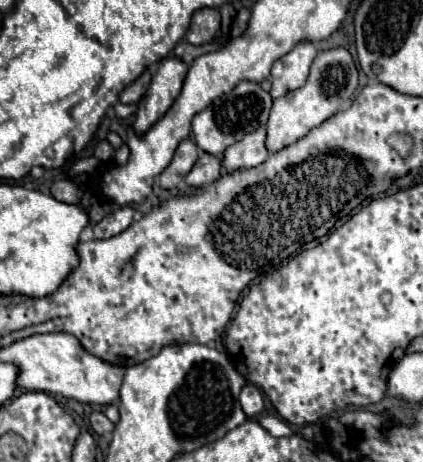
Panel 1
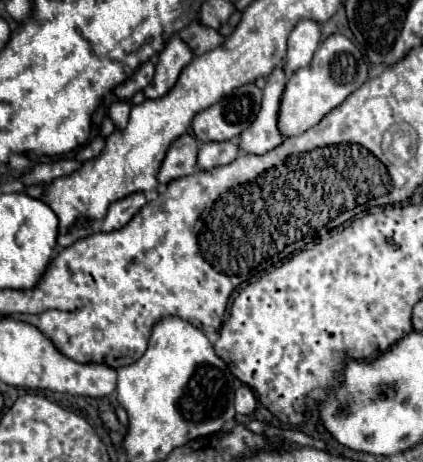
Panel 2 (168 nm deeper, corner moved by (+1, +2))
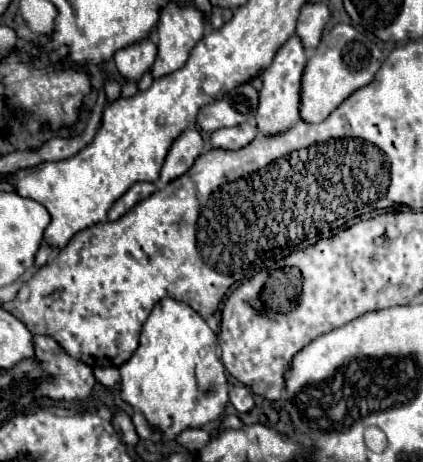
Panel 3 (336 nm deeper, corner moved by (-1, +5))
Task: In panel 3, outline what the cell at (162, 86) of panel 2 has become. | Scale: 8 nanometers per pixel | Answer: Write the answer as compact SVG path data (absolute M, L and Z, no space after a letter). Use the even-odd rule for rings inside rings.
M172 1L162 9L160 23L158 23L158 55L156 55L156 61L152 65L152 77L154 79L168 75L186 63L192 47L202 39L206 23L208 23L206 15L194 3L180 5L180 3Z

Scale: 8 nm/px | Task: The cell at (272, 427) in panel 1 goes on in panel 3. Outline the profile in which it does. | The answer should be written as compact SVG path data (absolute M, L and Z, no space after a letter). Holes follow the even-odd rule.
M170 297L156 303L150 317L146 319L140 335L140 345L136 353L120 367L122 375L122 399L132 407L140 409L144 417L162 431L164 439L174 439L180 431L188 427L204 427L218 419L228 403L228 379L222 361L216 355L218 339L216 333L206 325L206 321L192 311L190 305L174 301Z

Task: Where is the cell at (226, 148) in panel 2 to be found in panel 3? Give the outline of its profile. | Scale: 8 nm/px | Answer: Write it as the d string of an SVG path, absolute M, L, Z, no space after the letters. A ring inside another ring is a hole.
M242 123L240 127L222 127L220 131L214 131L210 141L212 147L224 147L224 149L240 149L248 145L258 135L256 125Z

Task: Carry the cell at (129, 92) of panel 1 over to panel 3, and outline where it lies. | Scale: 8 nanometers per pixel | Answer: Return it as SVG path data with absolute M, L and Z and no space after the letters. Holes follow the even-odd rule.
M146 37L132 47L124 47L116 51L114 63L124 79L138 81L154 63L156 59L156 45Z

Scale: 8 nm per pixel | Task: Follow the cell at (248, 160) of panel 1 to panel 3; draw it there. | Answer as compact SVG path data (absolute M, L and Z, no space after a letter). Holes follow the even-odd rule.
M292 35L274 55L272 65L262 73L262 89L260 89L260 105L256 113L256 125L262 135L276 135L288 131L292 125L300 121L300 81L306 67L306 49L300 43L298 35Z

